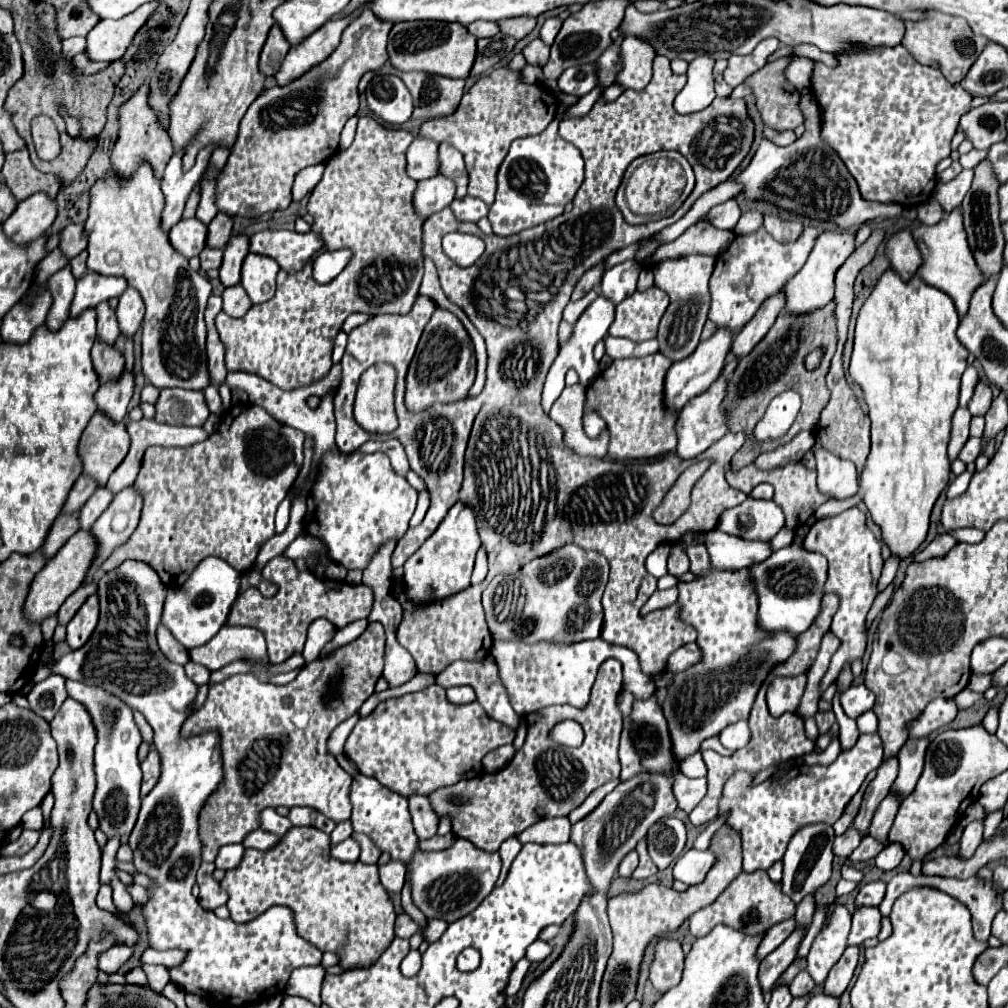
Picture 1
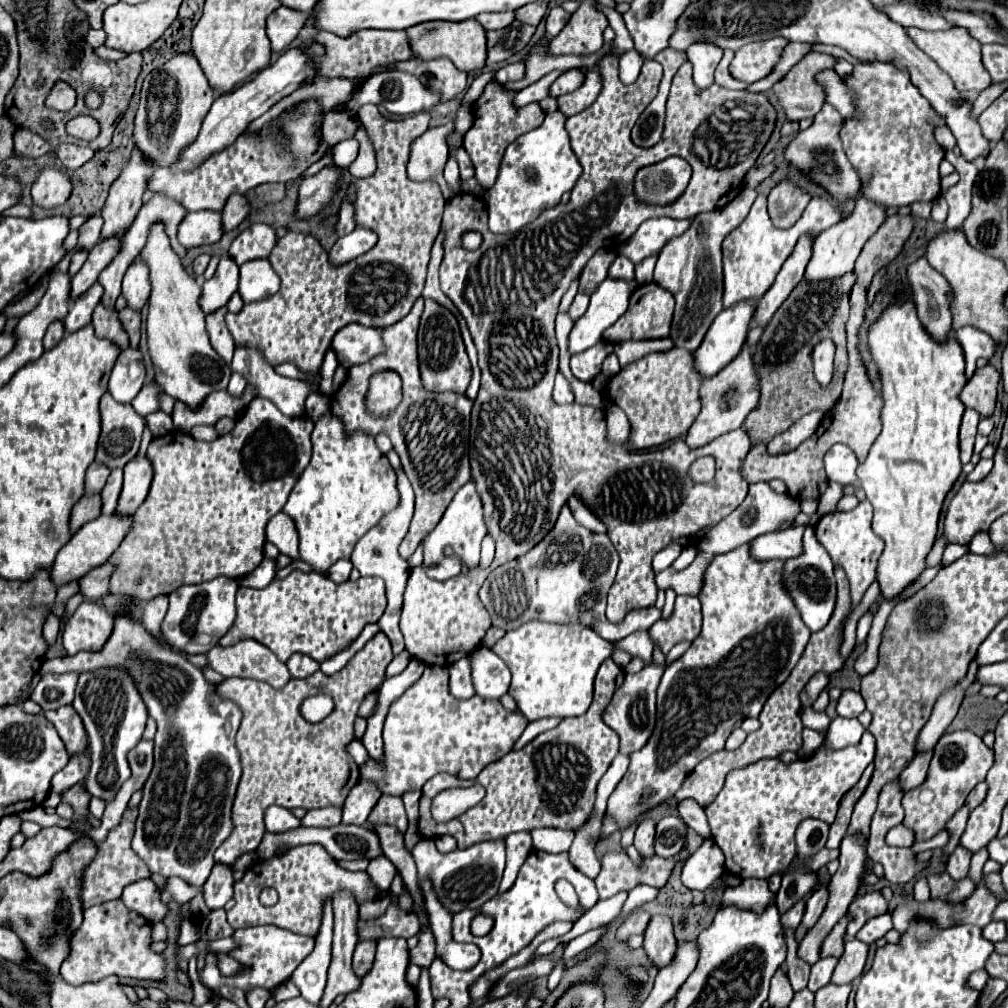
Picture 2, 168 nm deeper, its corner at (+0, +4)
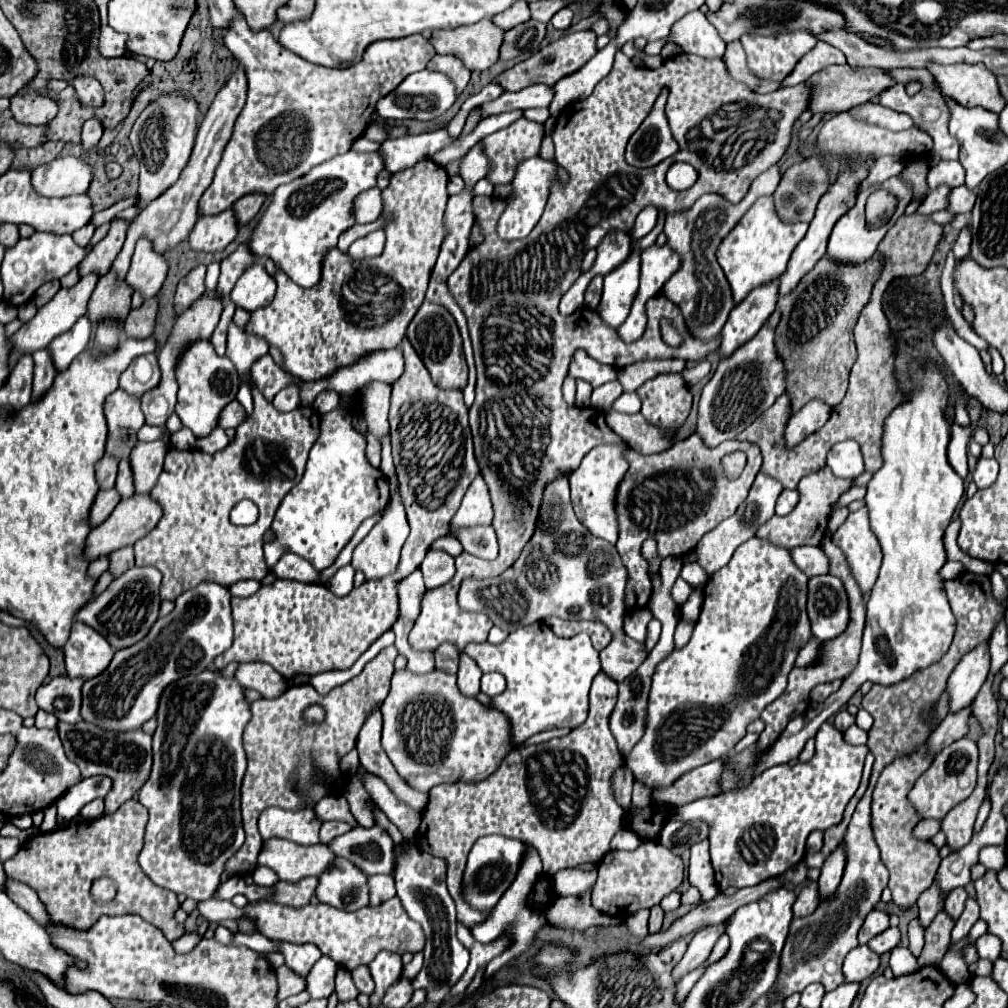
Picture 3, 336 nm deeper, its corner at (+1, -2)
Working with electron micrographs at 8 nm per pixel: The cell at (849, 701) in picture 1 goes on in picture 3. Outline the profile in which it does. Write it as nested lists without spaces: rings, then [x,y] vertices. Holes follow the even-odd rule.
[[[839,710],[839,714],[835,714],[835,722],[833,722],[833,726],[835,726],[837,730],[845,732],[851,724],[855,724],[855,718],[853,718],[847,710]]]

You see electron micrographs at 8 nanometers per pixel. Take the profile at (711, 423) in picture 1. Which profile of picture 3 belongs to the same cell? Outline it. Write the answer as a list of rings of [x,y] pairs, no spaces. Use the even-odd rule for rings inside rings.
[[[763,326],[749,342],[739,346],[731,356],[721,358],[713,378],[705,384],[699,400],[697,434],[707,446],[717,446],[725,440],[737,438],[759,414],[763,414],[785,392],[785,366],[775,354],[775,330]]]

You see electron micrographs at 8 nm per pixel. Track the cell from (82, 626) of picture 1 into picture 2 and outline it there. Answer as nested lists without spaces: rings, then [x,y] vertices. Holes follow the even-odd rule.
[[[84,600],[66,622],[62,642],[68,654],[100,650],[112,632],[112,614],[100,604]]]

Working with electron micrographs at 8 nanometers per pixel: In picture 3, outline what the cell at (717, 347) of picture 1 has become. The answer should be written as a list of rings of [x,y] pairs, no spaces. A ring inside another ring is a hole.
[[[773,278],[771,282],[751,290],[751,294],[747,294],[747,298],[731,310],[729,320],[721,330],[723,340],[719,346],[719,354],[729,356],[741,344],[751,340],[775,310],[777,298],[779,298],[779,278]]]

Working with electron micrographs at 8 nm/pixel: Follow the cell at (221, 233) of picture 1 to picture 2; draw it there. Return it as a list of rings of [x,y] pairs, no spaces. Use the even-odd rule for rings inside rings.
[[[232,194],[222,210],[222,228],[224,232],[234,230],[248,214],[248,202],[242,194]]]

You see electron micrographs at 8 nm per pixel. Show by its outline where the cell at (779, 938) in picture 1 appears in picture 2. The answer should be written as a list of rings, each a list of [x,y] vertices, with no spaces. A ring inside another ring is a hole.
[[[800,900],[800,902],[796,902],[786,914],[782,914],[780,922],[782,922],[782,928],[784,928],[784,930],[788,930],[788,928],[798,928],[798,924],[800,924],[800,920],[802,920],[802,914],[804,914],[804,906],[806,906],[806,902]]]

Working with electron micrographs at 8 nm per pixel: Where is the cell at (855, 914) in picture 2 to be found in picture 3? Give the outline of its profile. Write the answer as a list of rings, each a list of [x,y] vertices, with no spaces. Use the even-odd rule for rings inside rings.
[[[873,910],[859,930],[859,944],[867,944],[871,938],[885,932],[887,928],[889,928],[889,916],[881,910]]]

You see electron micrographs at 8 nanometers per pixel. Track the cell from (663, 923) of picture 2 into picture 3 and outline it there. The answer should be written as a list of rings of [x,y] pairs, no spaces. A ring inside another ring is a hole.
[[[653,906],[651,916],[649,916],[649,934],[659,932],[661,924],[663,924],[663,910],[661,910],[661,906]]]

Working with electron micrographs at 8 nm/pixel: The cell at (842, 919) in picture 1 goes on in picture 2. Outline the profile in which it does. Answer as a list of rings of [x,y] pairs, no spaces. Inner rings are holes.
[[[828,956],[828,958],[820,958],[814,966],[812,966],[812,972],[810,972],[810,982],[808,982],[808,988],[812,992],[816,992],[818,988],[826,986],[830,982],[830,976],[834,972],[834,966],[836,966],[838,958],[836,956]]]

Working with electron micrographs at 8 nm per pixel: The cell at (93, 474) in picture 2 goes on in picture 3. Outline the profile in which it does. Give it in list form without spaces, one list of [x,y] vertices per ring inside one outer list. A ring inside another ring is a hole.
[[[103,456],[97,462],[95,472],[97,472],[97,482],[99,482],[101,488],[113,488],[115,486],[117,464],[119,464],[119,460],[117,458],[111,458],[111,456]]]

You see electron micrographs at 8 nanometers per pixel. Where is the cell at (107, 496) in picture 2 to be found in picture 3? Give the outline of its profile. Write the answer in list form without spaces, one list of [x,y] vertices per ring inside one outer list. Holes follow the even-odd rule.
[[[127,458],[127,462],[119,462],[119,474],[117,474],[115,488],[119,490],[121,498],[129,498],[129,496],[135,492],[135,486],[133,486],[133,472],[131,472],[129,458]]]

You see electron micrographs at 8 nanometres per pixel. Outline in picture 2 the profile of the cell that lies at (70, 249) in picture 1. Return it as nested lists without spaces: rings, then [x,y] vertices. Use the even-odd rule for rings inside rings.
[[[100,216],[88,218],[78,230],[78,246],[90,250],[100,240],[100,232],[102,232],[102,218]]]

